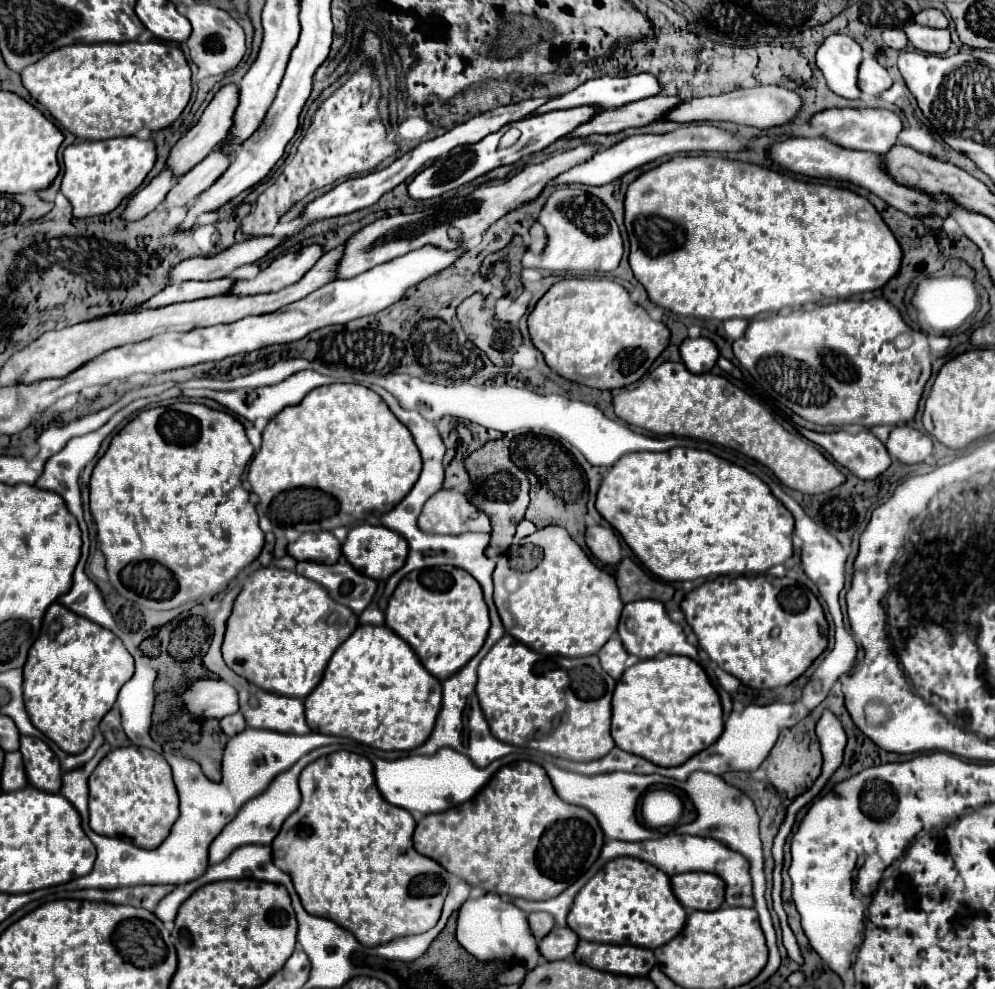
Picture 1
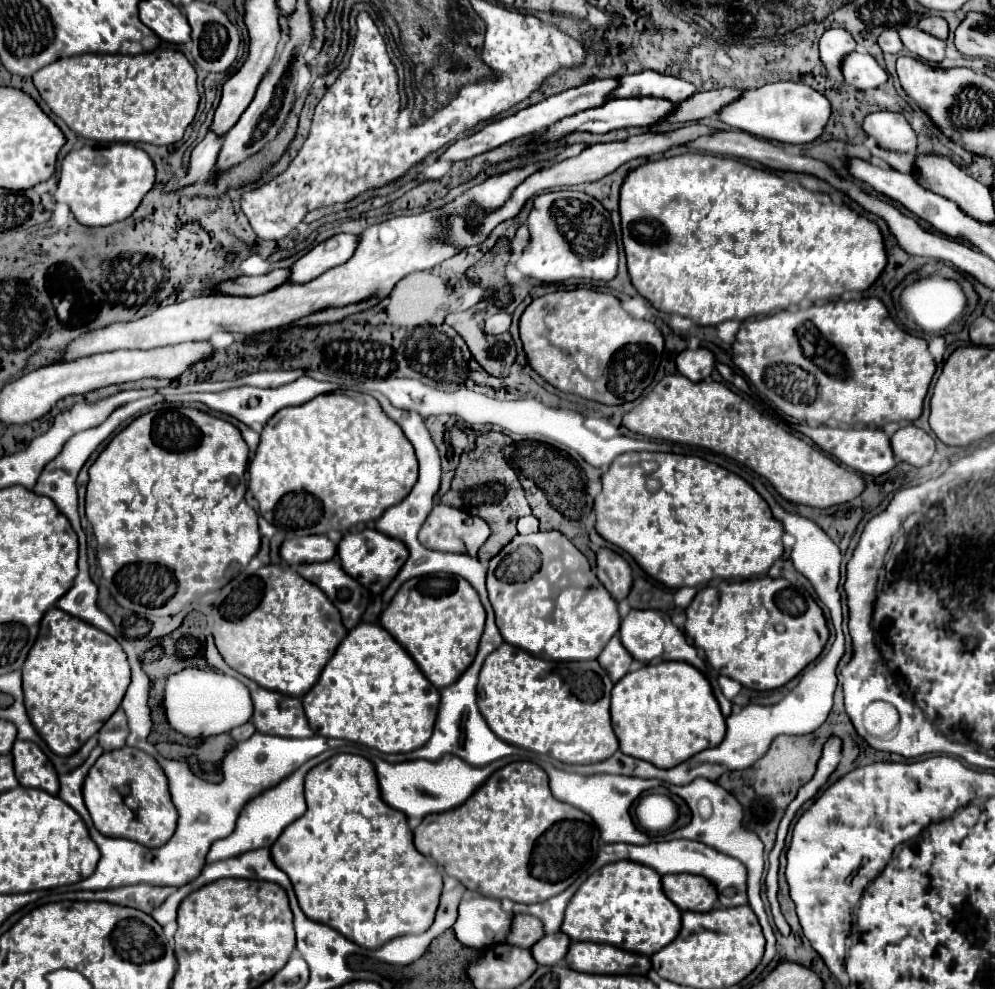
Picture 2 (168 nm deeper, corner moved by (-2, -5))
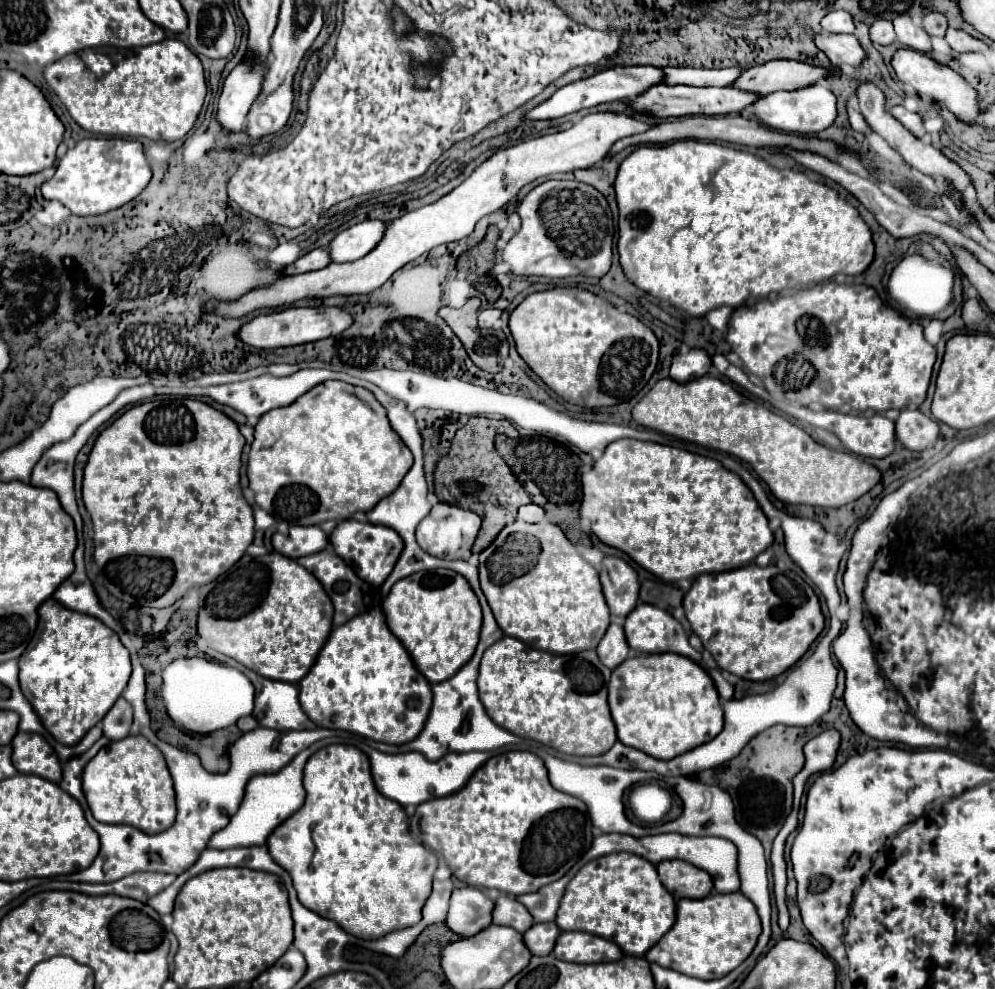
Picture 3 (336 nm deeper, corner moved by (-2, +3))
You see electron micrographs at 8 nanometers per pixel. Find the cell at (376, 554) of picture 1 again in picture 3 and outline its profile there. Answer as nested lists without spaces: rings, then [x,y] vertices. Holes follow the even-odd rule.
[[[354,518],[342,520],[334,528],[334,532],[330,534],[330,544],[334,552],[338,552],[338,556],[342,556],[342,560],[346,560],[346,564],[350,564],[350,568],[354,568],[354,572],[358,572],[358,576],[362,576],[362,580],[372,586],[380,586],[388,578],[404,548],[402,538],[392,528],[370,522],[358,522]]]

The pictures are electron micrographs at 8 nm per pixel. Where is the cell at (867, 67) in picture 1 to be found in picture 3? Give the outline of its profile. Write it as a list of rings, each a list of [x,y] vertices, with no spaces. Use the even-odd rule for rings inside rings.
[[[814,34],[814,44],[830,58],[832,66],[860,66],[864,58],[864,50],[860,48],[856,36],[852,34]]]

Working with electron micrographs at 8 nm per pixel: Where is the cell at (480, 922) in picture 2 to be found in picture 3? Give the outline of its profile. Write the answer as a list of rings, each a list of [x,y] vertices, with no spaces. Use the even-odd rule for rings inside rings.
[[[472,886],[454,888],[446,924],[460,936],[474,936],[492,922],[492,908],[492,900],[488,900],[482,890]]]

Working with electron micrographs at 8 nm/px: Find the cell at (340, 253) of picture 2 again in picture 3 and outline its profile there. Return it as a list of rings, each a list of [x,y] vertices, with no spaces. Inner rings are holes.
[[[366,220],[340,232],[328,246],[334,262],[354,262],[366,256],[382,240],[386,226],[388,224],[382,220]]]

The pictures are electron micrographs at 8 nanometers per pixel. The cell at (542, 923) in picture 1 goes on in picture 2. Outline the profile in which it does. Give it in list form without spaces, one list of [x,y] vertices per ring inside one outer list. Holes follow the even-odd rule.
[[[514,914],[512,930],[506,942],[510,942],[512,946],[530,950],[542,936],[544,936],[544,924],[540,920],[536,920],[534,916],[526,916],[526,914]]]

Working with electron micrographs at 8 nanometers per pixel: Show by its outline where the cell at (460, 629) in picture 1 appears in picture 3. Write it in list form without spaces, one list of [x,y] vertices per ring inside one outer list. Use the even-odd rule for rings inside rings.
[[[452,570],[416,572],[398,580],[382,602],[388,628],[404,644],[430,684],[452,678],[476,652],[482,610],[464,576]]]

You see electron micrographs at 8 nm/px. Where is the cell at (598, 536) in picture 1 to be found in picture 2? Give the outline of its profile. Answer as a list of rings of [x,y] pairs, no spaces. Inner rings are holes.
[[[600,548],[596,552],[596,574],[598,580],[606,586],[606,590],[610,590],[616,602],[624,600],[626,592],[630,592],[630,584],[632,584],[630,564],[614,550]]]

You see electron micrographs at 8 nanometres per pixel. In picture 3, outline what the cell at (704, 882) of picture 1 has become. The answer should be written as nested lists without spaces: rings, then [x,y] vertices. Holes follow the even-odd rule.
[[[664,860],[656,868],[658,868],[662,884],[666,886],[666,890],[676,900],[680,900],[680,898],[704,898],[704,896],[708,896],[712,892],[712,878],[704,870],[696,868],[694,864],[690,864],[686,860]]]

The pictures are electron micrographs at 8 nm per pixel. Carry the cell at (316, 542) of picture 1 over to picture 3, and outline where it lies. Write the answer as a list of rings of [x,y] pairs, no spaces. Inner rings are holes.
[[[294,526],[290,528],[288,536],[276,532],[272,536],[272,544],[276,552],[282,552],[290,558],[300,558],[326,548],[328,536],[318,526]]]

